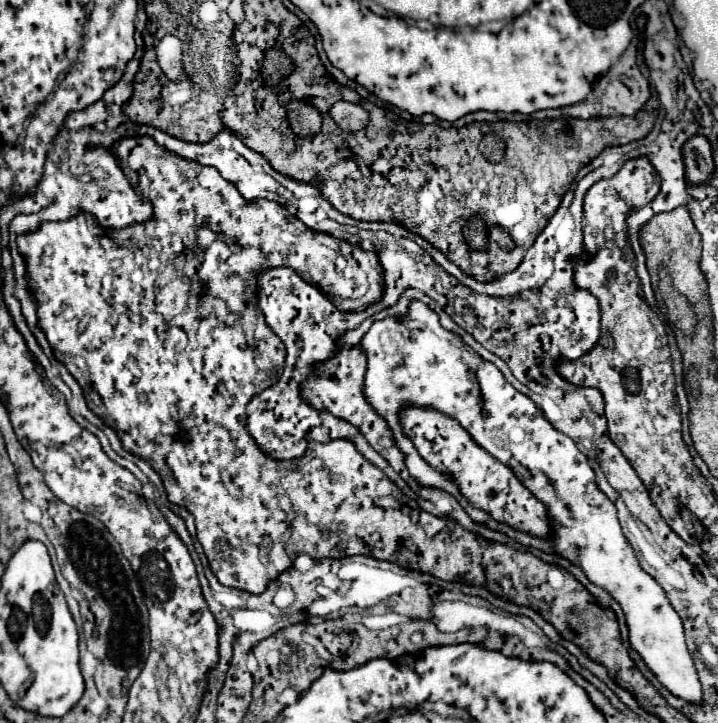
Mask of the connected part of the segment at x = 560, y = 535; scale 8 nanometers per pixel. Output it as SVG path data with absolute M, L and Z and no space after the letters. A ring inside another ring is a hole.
M419 300L411 302L405 318L373 322L371 330L363 338L363 348L367 352L365 396L389 422L395 442L407 456L409 474L423 486L441 488L455 496L475 522L489 524L493 530L505 532L519 544L561 554L575 566L581 566L593 584L605 588L621 604L629 626L629 642L657 680L677 698L699 704L701 684L685 644L681 618L655 578L639 566L633 548L621 532L615 504L599 490L595 472L577 444L563 432L555 430L549 420L543 418L543 412L539 412L535 402L515 390L495 364L483 360L457 334L445 330L439 324L437 314ZM407 406L433 408L447 414L469 432L477 446L487 450L501 464L509 466L517 480L521 480L523 486L545 504L551 520L551 534L547 538L531 536L511 528L509 524L497 522L485 510L469 504L469 500L459 492L457 482L453 482L453 476L435 470L427 460L423 460L411 438L403 434L401 410Z

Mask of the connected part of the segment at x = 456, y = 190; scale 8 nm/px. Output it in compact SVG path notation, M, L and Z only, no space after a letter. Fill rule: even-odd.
M649 98L647 106L643 106L635 116L609 116L609 118L589 118L589 120L571 118L571 116L563 116L559 120L547 118L547 124L537 124L537 140L535 140L535 124L527 124L527 122L473 122L463 128L449 128L449 130L437 124L429 124L409 134L407 120L401 120L393 112L383 112L383 116L375 120L375 128L379 128L375 136L379 136L379 140L383 140L383 148L391 152L391 172L387 172L387 180L395 184L395 200L391 200L391 204L383 204L383 208L379 208L379 216L387 216L387 222L401 224L407 230L423 236L427 242L439 248L453 264L457 264L463 272L475 276L477 280L491 280L499 274L517 268L519 260L523 260L523 254L535 242L535 236L547 226L547 222L555 214L561 198L569 190L573 176L577 176L579 168L585 166L589 160L593 160L607 146L627 144L647 136L647 132L655 124L657 106L659 106L657 98ZM489 132L497 132L497 136L503 138L505 142L505 156L497 164L485 160L479 152L479 142ZM473 214L481 214L487 226L497 224L503 230L507 230L515 242L515 248L505 252L499 246L495 246L495 254L493 254L493 246L487 246L483 250L471 250L463 238L463 224L465 218Z

